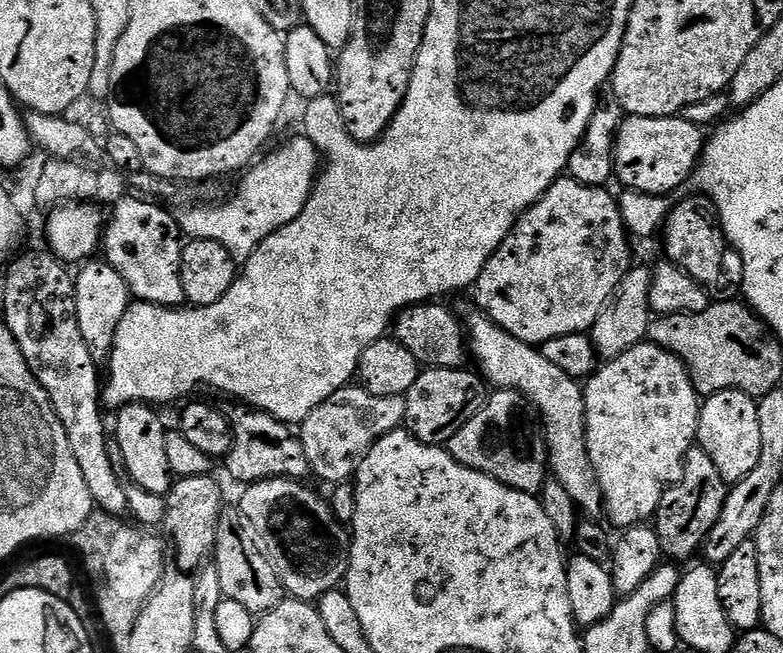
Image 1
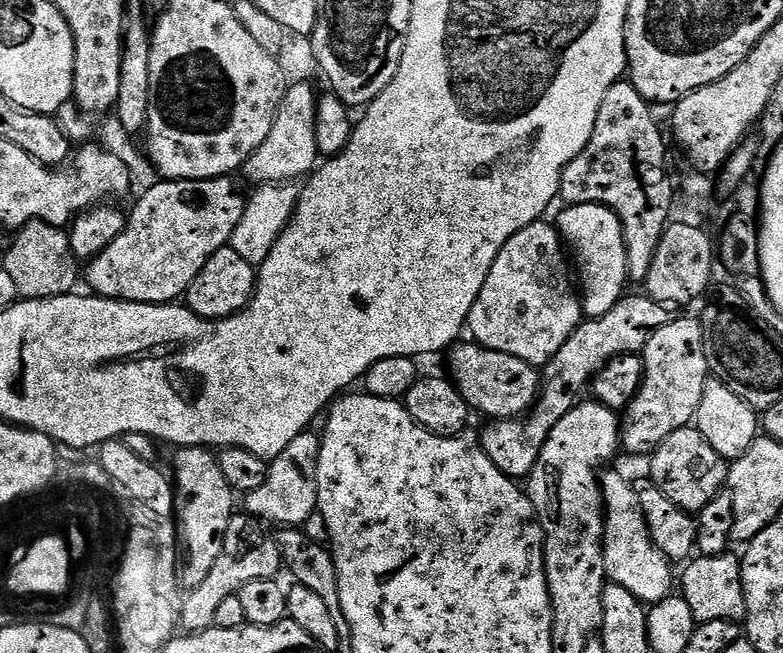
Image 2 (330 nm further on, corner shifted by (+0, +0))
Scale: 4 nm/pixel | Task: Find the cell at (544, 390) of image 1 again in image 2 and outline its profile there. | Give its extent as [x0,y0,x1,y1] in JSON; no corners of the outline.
[602,472,673,606]

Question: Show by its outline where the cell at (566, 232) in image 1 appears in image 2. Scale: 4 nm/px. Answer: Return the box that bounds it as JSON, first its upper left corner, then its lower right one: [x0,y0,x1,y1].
[466,222,582,366]

